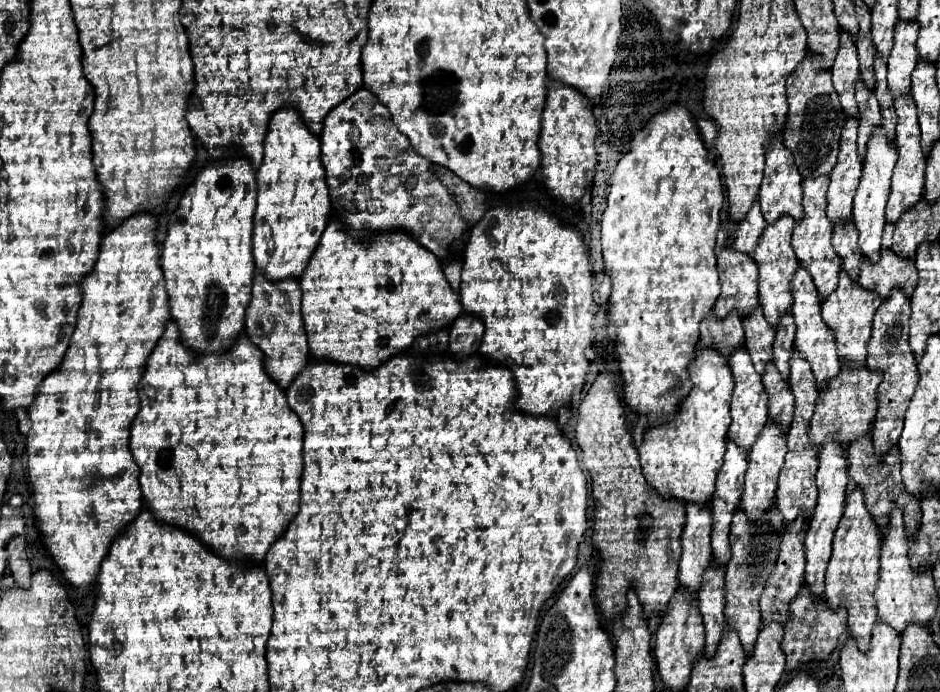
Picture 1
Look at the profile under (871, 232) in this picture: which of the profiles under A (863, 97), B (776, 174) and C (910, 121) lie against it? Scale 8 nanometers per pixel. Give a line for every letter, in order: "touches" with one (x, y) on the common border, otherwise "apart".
A: touches (867, 142)
B: apart
C: touches (891, 178)

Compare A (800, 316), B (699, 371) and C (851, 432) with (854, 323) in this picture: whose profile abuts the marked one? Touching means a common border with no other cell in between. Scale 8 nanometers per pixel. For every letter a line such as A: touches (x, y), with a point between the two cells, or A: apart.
A: touches (833, 333)
B: apart
C: touches (853, 368)

